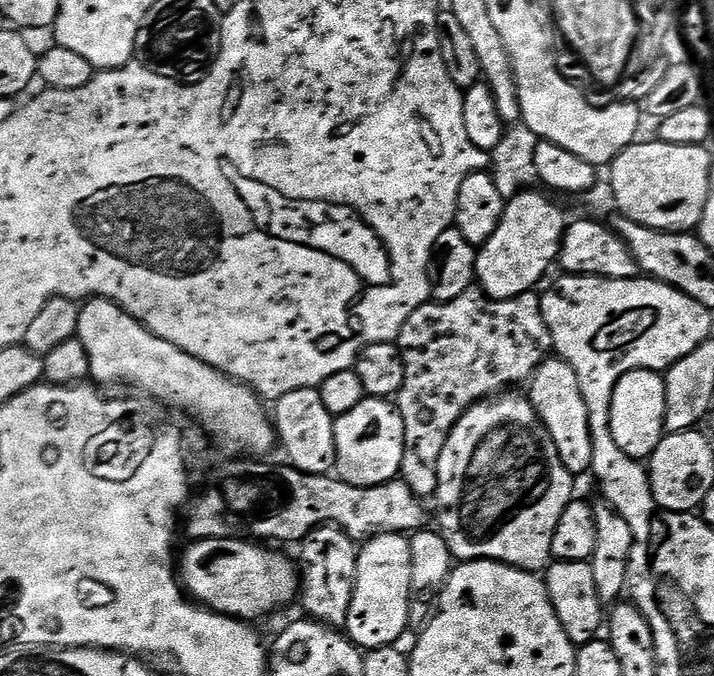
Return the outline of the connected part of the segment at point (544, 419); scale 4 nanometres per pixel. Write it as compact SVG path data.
M549 358L536 367L536 373L530 381L532 389L526 392L532 401L538 418L546 426L550 438L554 438L554 446L558 446L558 458L562 458L562 466L570 470L573 477L580 478L592 467L594 446L590 442L590 422L586 402L582 402L582 390L578 386L578 374L565 360Z

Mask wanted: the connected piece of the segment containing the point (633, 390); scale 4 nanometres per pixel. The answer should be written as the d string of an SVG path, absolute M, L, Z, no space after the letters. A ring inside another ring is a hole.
M630 370L618 378L618 386L614 386L614 398L610 402L610 414L608 415L608 429L614 438L614 443L630 454L630 458L641 462L647 461L654 450L665 438L664 419L666 418L666 386L664 376L650 370Z

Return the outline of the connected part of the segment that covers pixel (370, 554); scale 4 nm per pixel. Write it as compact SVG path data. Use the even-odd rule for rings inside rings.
M382 532L363 541L359 549L358 578L348 611L346 635L357 648L391 648L396 639L410 628L408 613L414 603L412 598L412 563L410 539L399 532Z

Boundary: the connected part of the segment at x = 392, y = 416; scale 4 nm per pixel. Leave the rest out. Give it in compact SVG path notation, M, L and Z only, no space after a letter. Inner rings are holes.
M365 398L346 414L335 417L335 475L350 486L378 486L397 479L404 453L404 423L395 403L388 398Z

